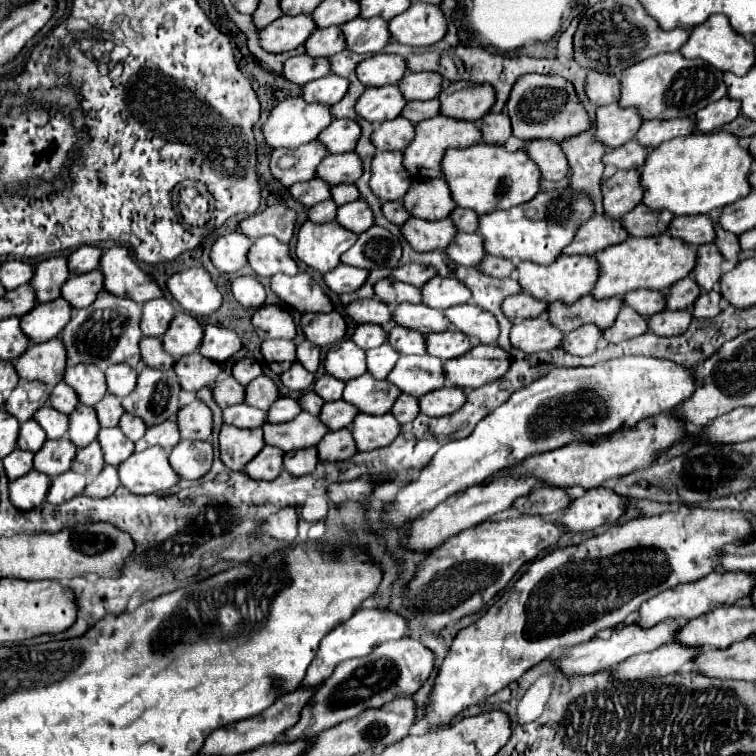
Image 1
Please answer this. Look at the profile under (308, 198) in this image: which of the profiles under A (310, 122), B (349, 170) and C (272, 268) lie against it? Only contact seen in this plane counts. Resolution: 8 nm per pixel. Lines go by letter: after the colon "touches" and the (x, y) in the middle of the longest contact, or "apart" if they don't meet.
A: apart
B: touches (324, 180)
C: apart

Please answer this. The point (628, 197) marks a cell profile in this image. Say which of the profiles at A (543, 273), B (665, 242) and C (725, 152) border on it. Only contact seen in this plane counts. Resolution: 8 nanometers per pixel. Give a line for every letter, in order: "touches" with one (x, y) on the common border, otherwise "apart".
A: apart
B: apart
C: touches (641, 187)

